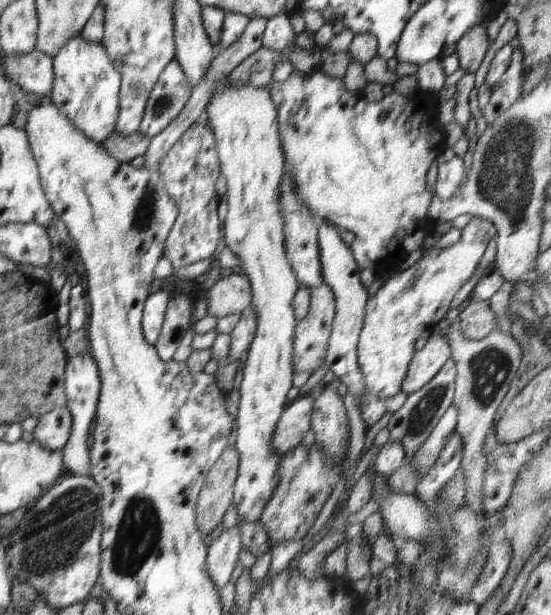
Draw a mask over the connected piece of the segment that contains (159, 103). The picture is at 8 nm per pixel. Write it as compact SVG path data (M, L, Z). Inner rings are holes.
M175 59L170 61L147 99L139 125L142 136L158 135L182 111L192 90L182 66Z

